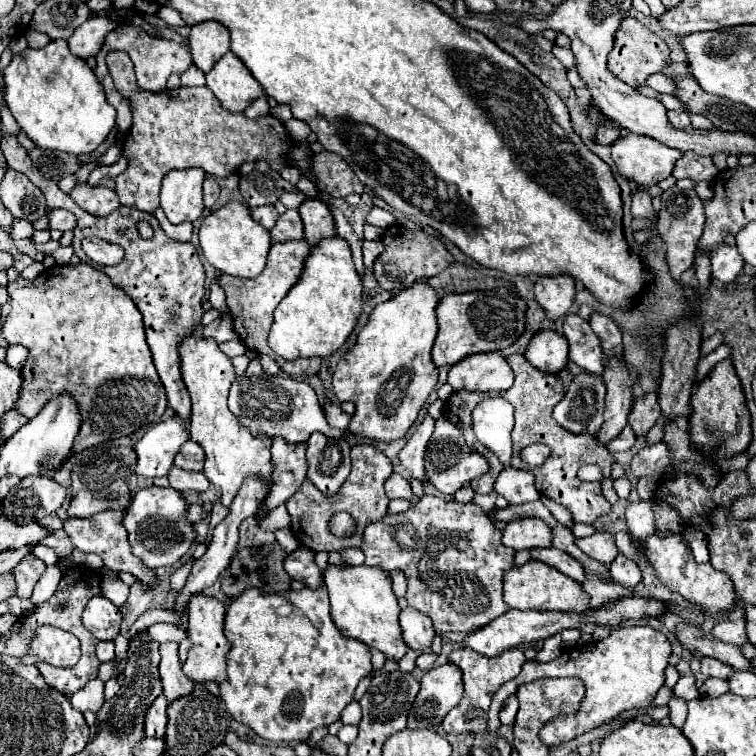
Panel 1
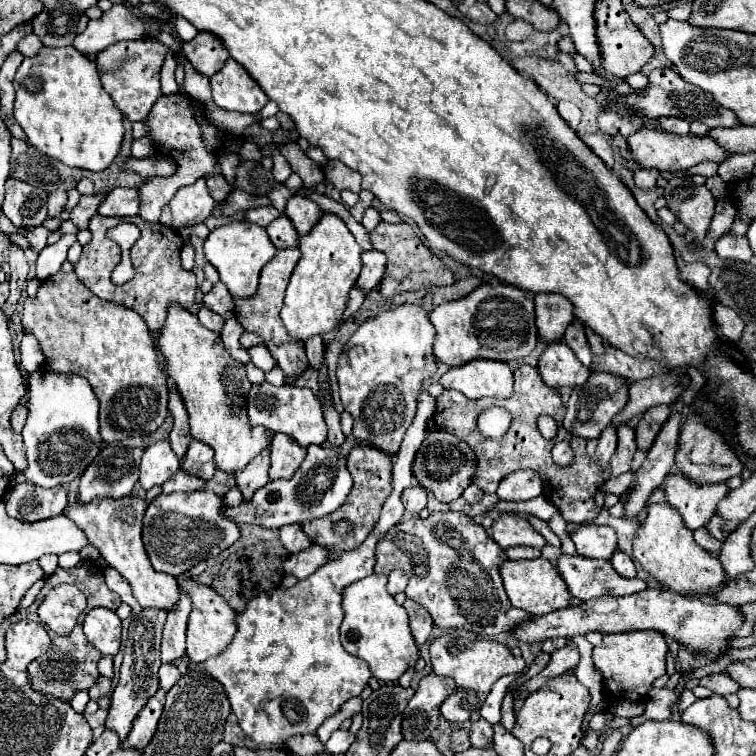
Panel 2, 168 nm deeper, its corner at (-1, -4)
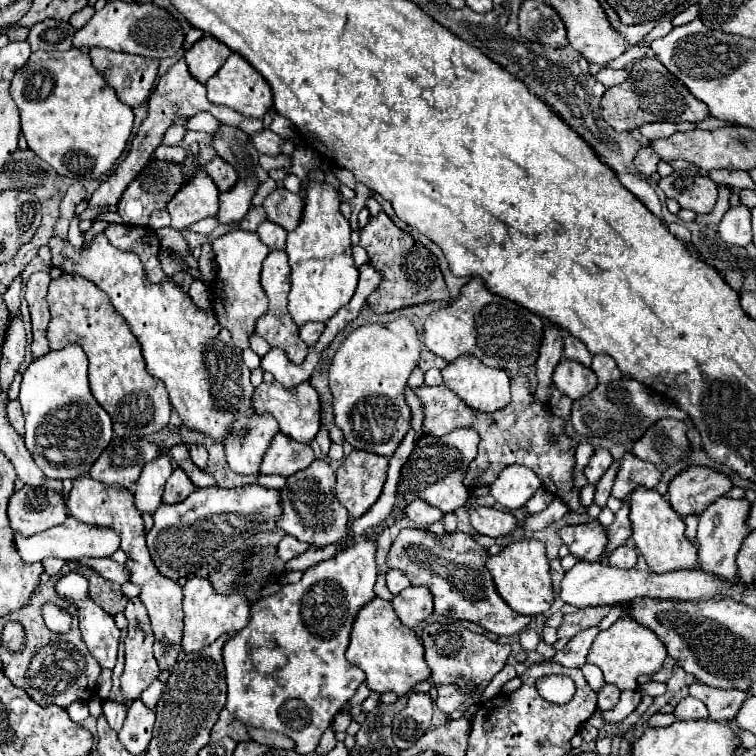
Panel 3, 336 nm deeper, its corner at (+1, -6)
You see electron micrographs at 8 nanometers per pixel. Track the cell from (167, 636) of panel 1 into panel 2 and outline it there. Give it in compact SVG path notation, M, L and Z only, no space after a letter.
M421 391L417 415L411 429L405 433L393 465L393 493L381 509L375 533L367 537L363 547L325 563L311 577L299 581L291 589L279 587L271 593L259 593L247 601L245 611L241 611L235 619L237 633L223 655L211 657L205 663L191 663L186 654L181 657L189 669L209 673L225 687L239 727L255 743L285 745L287 737L315 733L327 717L335 715L351 697L361 695L369 683L369 665L347 653L339 641L339 625L343 621L341 591L349 585L349 581L357 581L373 573L375 541L401 521L405 509L399 497L403 489L413 485L411 463L425 439L425 425L427 419L433 417L433 411L435 399L427 391Z

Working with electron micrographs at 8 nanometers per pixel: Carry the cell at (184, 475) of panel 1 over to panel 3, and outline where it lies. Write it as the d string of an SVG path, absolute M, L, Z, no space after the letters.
M177 467L171 473L171 477L167 479L167 487L163 491L163 503L169 503L169 505L179 503L179 501L183 501L193 491L195 491L195 485L189 481L189 477L185 475L185 471Z

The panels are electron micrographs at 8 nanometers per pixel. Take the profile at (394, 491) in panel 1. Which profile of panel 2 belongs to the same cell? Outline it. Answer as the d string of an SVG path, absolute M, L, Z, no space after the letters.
M421 485L409 487L409 489L405 489L401 493L401 501L403 501L403 505L405 505L405 509L409 513L417 515L425 507L425 503L427 503L427 491Z

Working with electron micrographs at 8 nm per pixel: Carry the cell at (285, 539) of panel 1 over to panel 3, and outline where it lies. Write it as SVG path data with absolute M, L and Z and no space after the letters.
M277 433L261 461L259 473L263 475L283 475L289 477L311 465L315 459L313 449L307 443L297 443L283 433Z

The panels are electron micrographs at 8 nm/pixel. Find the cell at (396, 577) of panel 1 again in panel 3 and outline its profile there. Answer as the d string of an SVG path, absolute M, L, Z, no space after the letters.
M391 569L391 571L387 573L387 589L389 589L393 595L401 593L407 585L409 585L409 579L407 579L407 575L405 575L403 571Z

